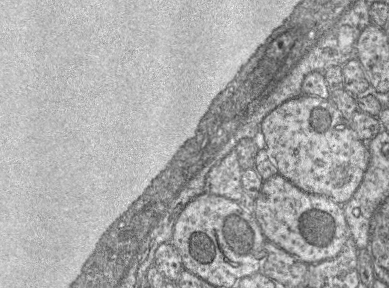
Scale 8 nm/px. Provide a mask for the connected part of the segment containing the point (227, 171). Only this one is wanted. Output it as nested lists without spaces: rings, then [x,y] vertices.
[[[234,148],[209,171],[205,183],[205,192],[223,196],[235,202],[239,201],[243,195],[241,182],[243,171]]]

